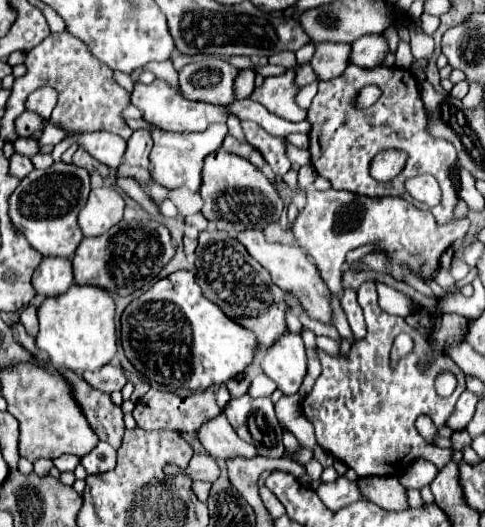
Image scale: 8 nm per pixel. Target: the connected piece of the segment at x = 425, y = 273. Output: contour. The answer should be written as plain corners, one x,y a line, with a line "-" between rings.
332,188
326,192
306,192
306,206
298,214
292,226
292,234
298,246
302,246
318,266
328,288
340,288
340,274
344,268
346,252
368,242
380,242
380,250
390,256
394,266
394,280
404,280
400,264
406,264
422,280
434,278
442,252
468,232
468,224
468,220
450,220
448,224
438,224
432,212
420,210
400,196
384,196
374,200
370,196
358,196
356,192
342,192

